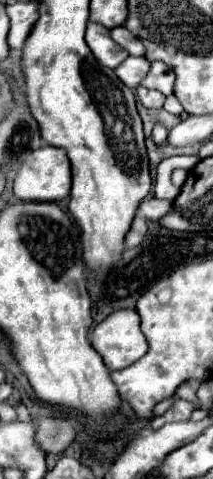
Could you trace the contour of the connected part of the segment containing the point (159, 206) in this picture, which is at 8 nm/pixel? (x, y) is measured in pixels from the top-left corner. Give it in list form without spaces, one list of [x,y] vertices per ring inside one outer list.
[[[152,197],[152,199],[142,201],[142,205],[138,207],[138,213],[144,215],[146,219],[150,219],[150,221],[160,221],[172,209],[172,203],[174,201],[166,201],[166,199]]]

